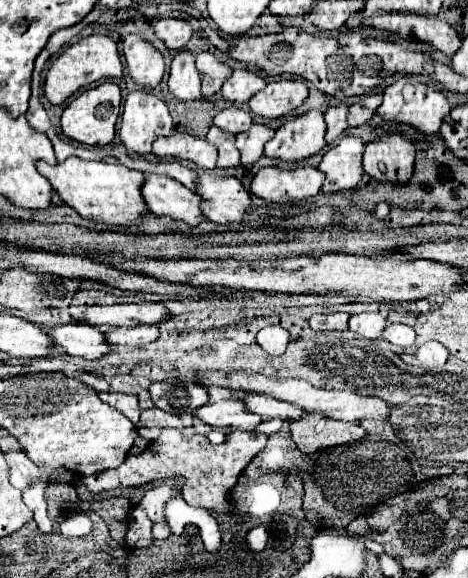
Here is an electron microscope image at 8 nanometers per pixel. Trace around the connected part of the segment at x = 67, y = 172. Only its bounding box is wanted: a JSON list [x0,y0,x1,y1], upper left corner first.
[37,157,147,225]

